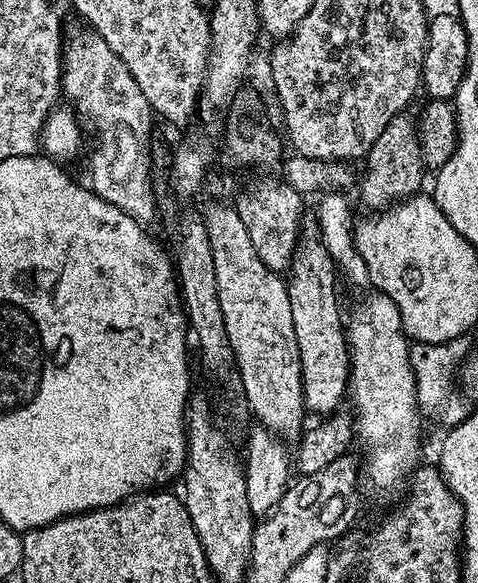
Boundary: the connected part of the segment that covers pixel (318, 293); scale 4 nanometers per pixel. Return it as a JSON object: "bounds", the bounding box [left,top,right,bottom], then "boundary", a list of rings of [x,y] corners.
{"bounds":[287,211,349,415],"boundary":[[[305,211],[301,214],[301,230],[297,233],[297,246],[295,247],[295,251],[293,252],[293,258],[291,259],[291,263],[289,264],[289,268],[287,270],[287,284],[289,287],[289,298],[291,299],[291,319],[295,322],[295,343],[299,343],[299,363],[301,364],[301,379],[302,379],[302,387],[303,387],[303,399],[305,400],[305,408],[308,410],[310,414],[313,413],[321,413],[317,415],[328,415],[334,410],[338,408],[337,405],[341,401],[341,395],[347,391],[347,384],[348,384],[348,377],[349,377],[349,342],[347,340],[347,325],[346,322],[343,320],[343,313],[341,317],[341,305],[337,302],[337,277],[339,278],[338,270],[335,268],[333,260],[329,258],[329,252],[327,251],[325,244],[323,243],[323,239],[321,238],[321,228],[319,227],[319,223],[317,222],[317,215],[316,212],[313,211]]]}

